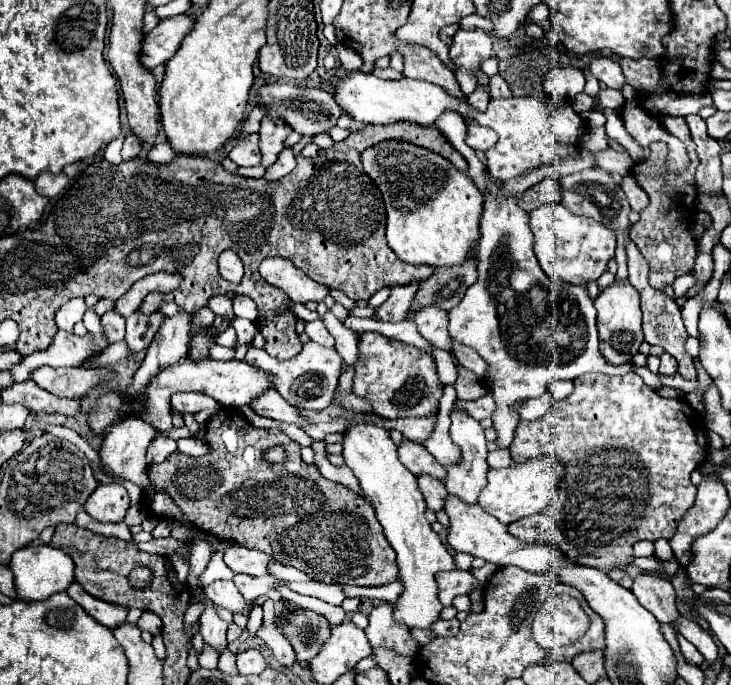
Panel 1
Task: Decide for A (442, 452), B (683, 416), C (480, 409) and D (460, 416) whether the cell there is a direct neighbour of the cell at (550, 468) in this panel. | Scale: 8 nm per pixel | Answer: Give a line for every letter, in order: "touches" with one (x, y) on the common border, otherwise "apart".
A: apart
B: touches (556, 487)
C: apart
D: touches (484, 487)

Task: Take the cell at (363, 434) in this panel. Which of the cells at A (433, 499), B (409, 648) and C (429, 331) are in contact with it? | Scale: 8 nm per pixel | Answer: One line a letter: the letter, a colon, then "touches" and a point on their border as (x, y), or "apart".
A: touches (421, 492)
B: touches (395, 622)
C: apart

